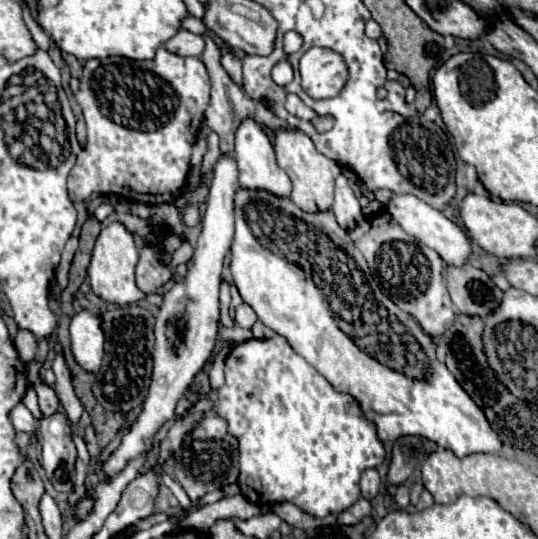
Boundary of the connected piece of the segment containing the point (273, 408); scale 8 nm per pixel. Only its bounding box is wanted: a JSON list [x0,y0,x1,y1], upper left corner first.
[218,336,386,516]

